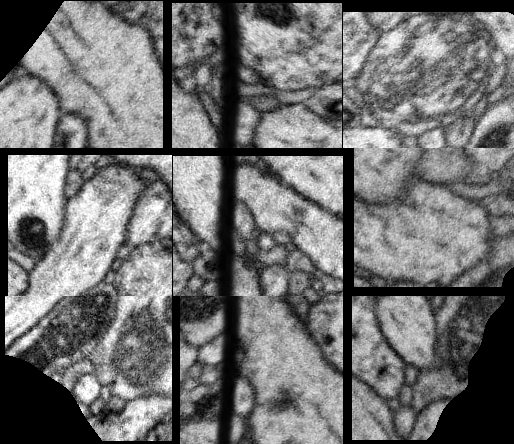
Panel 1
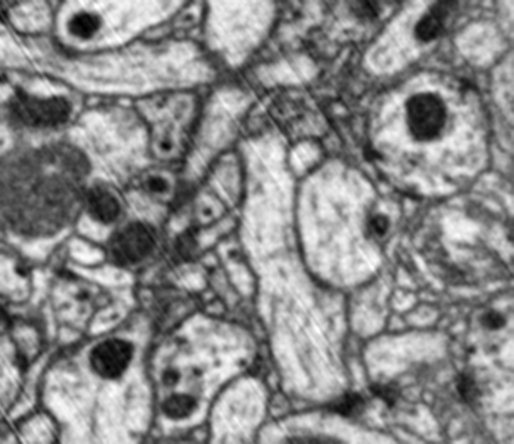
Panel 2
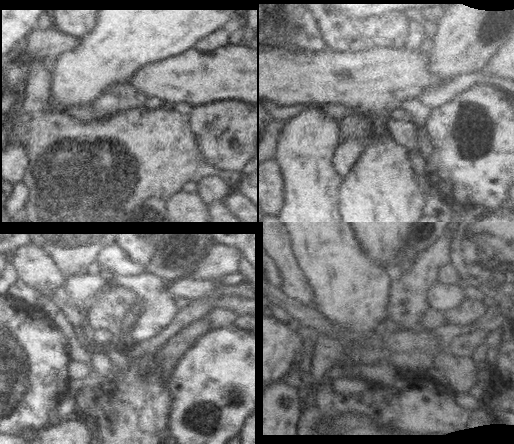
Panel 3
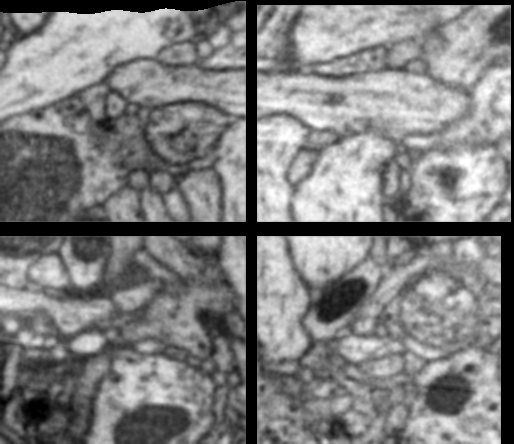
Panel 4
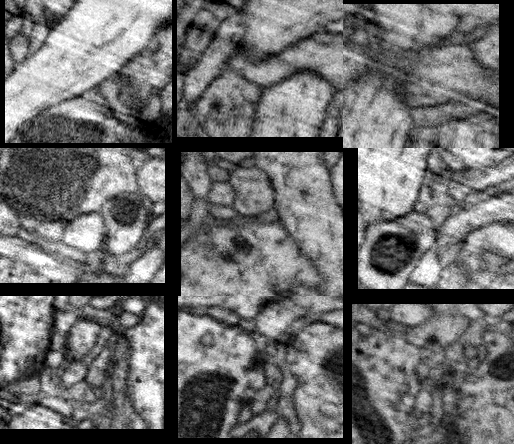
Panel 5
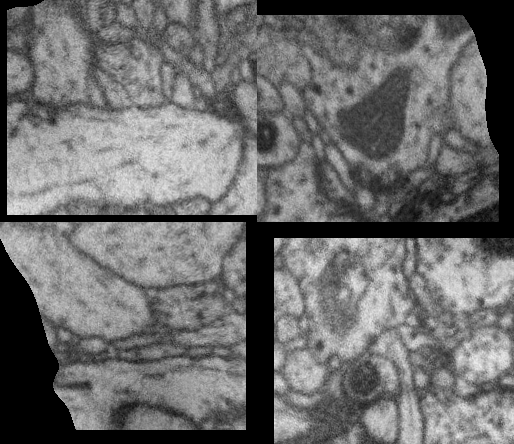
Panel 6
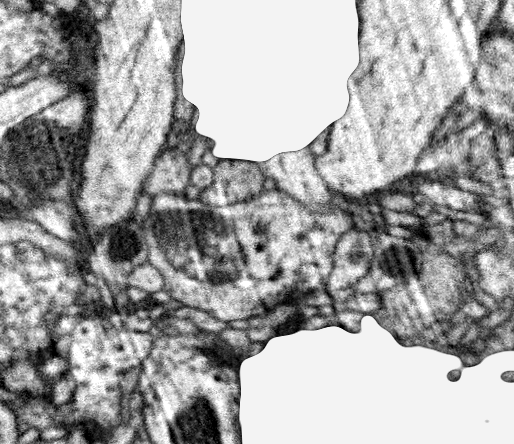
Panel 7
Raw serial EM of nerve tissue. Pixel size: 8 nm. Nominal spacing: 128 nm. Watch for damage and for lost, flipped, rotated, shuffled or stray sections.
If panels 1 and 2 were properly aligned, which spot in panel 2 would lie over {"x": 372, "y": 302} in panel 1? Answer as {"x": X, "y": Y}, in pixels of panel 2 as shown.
{"x": 241, "y": 356}

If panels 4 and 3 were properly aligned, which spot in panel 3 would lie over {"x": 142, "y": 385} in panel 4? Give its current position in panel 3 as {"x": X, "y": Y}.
{"x": 204, "y": 365}

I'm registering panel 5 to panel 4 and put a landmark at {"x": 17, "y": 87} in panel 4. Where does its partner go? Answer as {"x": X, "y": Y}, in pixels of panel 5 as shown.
{"x": 52, "y": 74}

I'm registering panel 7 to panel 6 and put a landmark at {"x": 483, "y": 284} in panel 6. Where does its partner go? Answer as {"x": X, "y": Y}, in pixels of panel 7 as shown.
{"x": 160, "y": 373}

